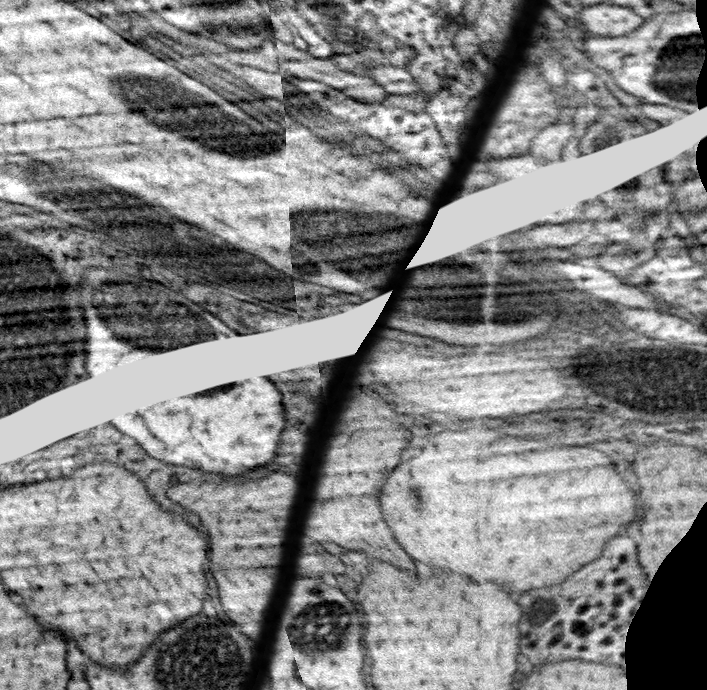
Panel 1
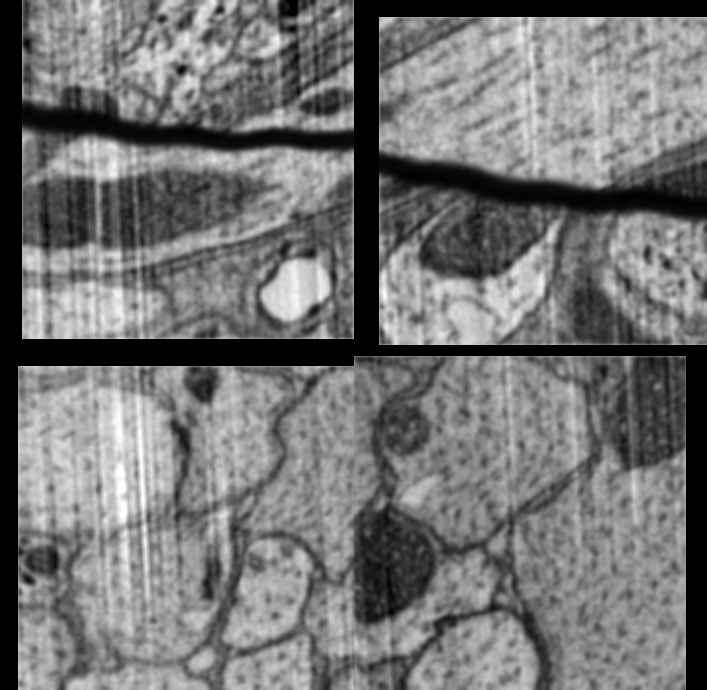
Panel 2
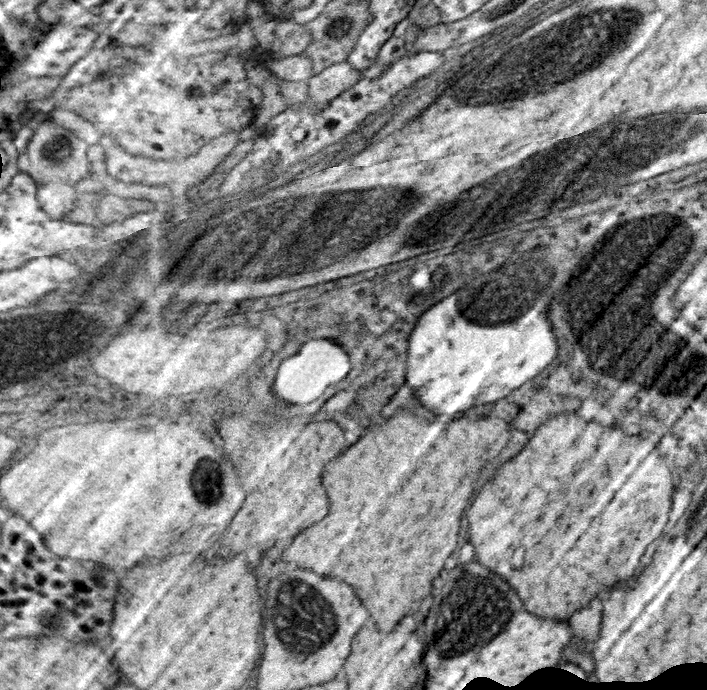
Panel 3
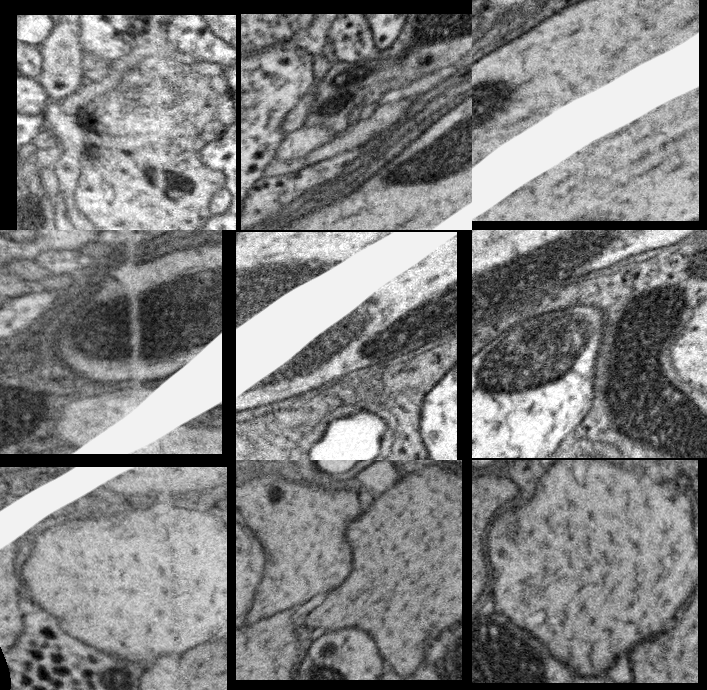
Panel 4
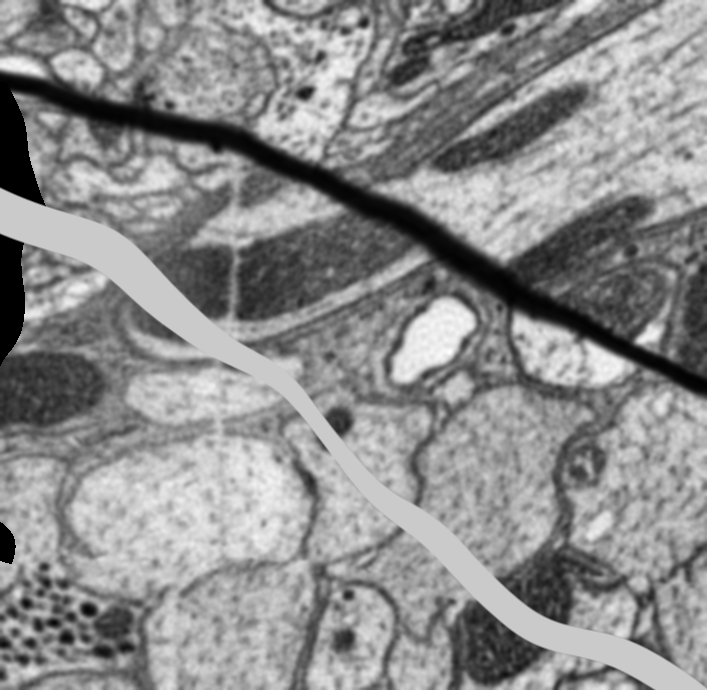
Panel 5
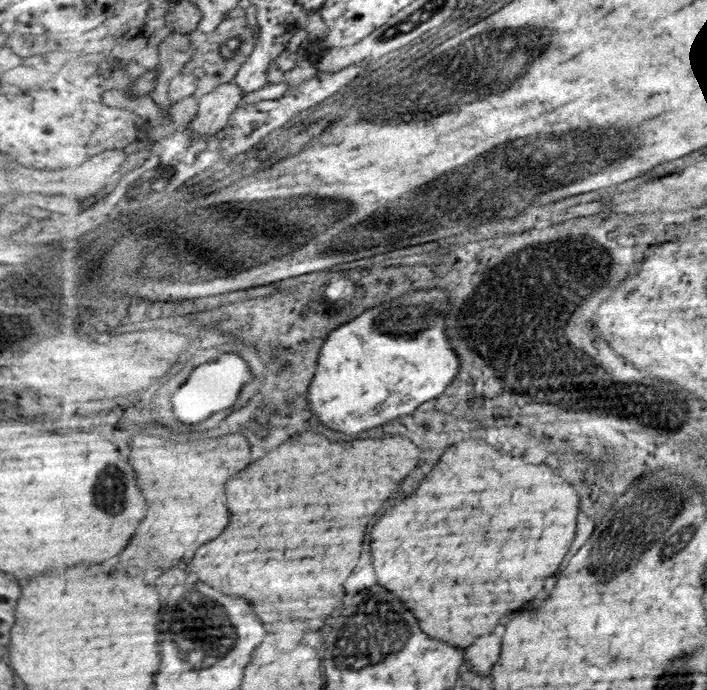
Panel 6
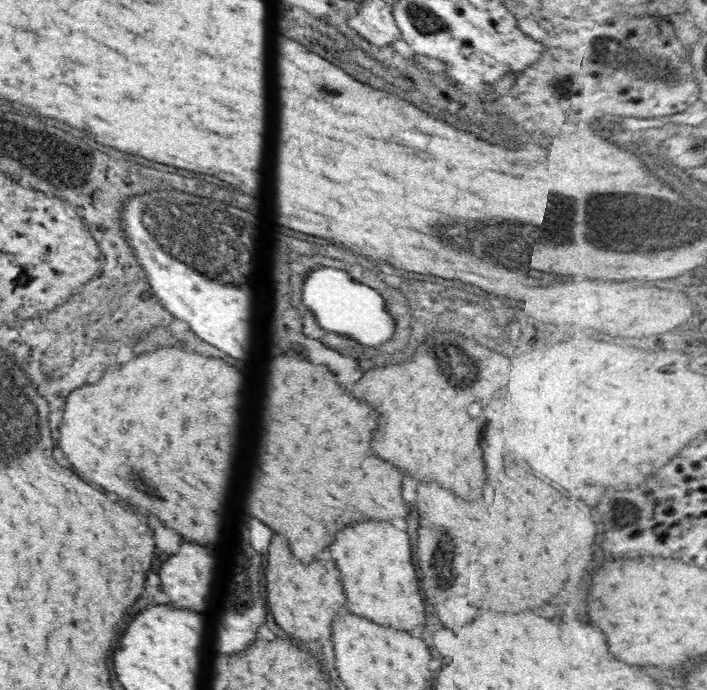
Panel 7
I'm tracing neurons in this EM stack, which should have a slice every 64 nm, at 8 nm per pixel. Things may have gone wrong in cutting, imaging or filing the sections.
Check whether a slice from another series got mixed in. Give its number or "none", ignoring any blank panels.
none

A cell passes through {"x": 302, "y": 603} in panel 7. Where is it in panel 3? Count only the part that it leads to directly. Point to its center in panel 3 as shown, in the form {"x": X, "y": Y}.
{"x": 382, "y": 666}

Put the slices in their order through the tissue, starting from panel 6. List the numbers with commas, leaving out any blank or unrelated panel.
6, 3, 1, 4, 5, 2, 7

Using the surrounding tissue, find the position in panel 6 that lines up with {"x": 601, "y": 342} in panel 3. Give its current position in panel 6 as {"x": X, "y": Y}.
{"x": 512, "y": 360}

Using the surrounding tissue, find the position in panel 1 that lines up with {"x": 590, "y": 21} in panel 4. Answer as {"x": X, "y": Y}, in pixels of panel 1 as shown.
{"x": 54, "y": 23}

